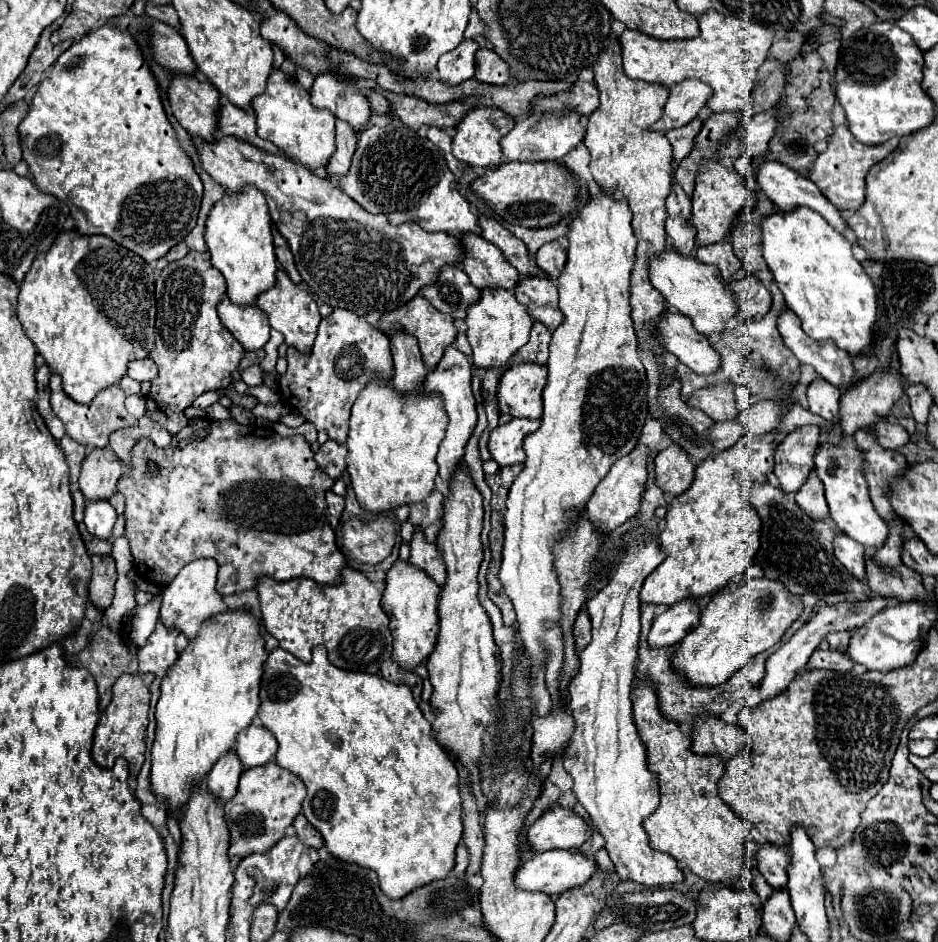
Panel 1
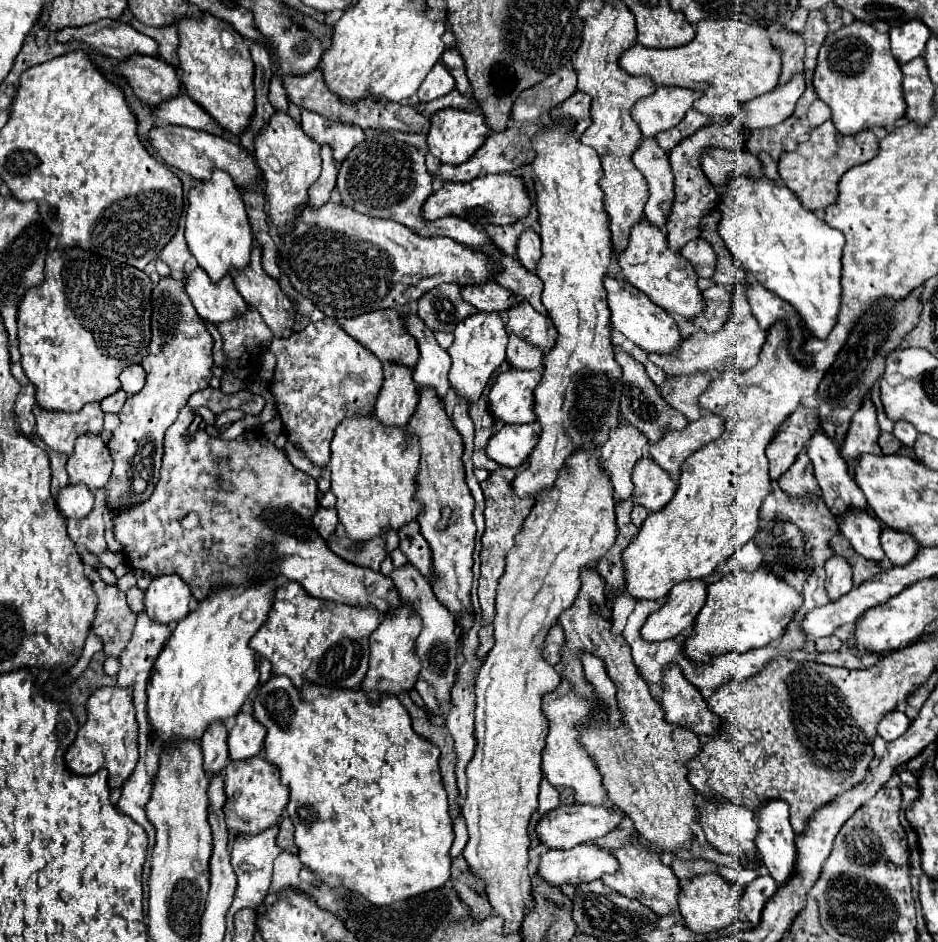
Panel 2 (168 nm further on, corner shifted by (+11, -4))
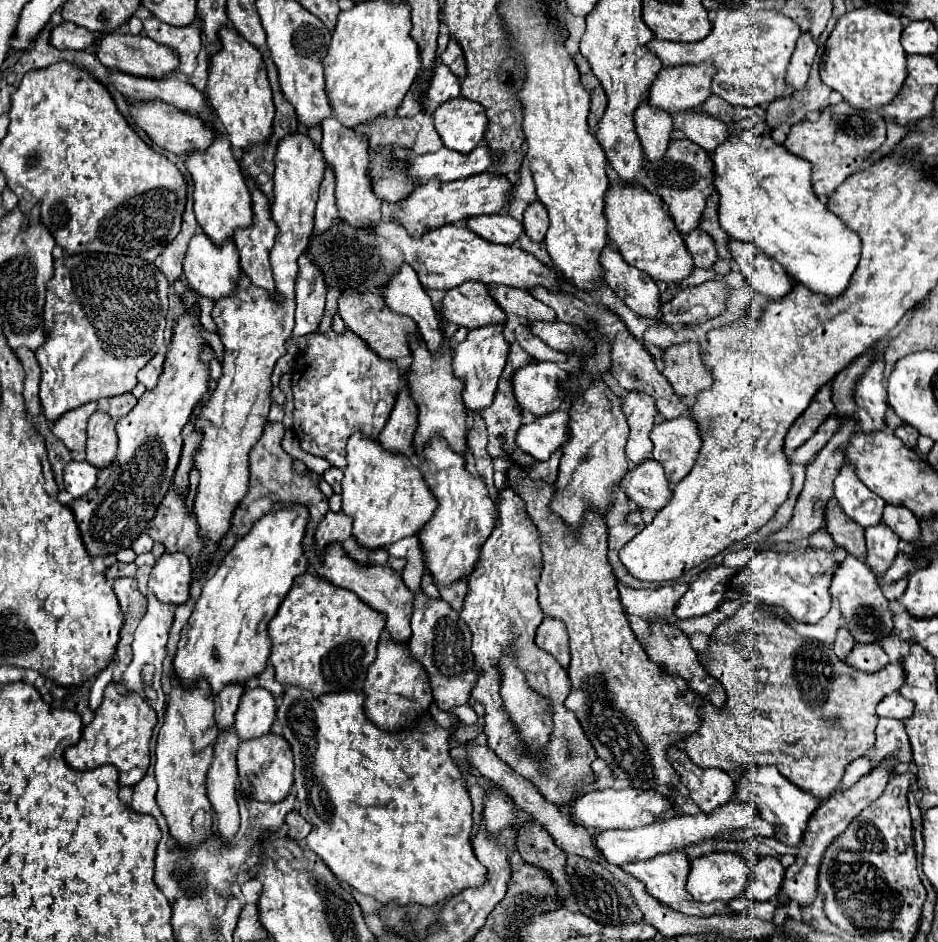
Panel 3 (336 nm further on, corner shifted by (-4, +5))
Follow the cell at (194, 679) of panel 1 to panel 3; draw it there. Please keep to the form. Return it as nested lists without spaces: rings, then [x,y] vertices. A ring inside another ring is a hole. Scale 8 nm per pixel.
[[[306,505],[276,507],[272,513],[260,517],[244,539],[238,539],[236,547],[218,563],[214,575],[204,581],[200,599],[180,633],[174,669],[180,673],[182,681],[190,685],[206,677],[214,693],[226,685],[214,697],[214,719],[220,729],[234,725],[234,713],[244,693],[244,685],[228,683],[246,683],[264,671],[270,655],[268,623],[290,591],[294,577],[308,569],[308,559],[302,549],[308,517]]]

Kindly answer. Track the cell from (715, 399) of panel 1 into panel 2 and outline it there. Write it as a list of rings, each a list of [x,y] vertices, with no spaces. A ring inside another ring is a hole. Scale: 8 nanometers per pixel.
[[[711,372],[667,378],[665,384],[661,386],[661,396],[665,398],[667,404],[671,404],[681,414],[685,414],[687,420],[697,420],[699,416],[703,416],[697,398],[709,388],[711,380],[713,380]]]

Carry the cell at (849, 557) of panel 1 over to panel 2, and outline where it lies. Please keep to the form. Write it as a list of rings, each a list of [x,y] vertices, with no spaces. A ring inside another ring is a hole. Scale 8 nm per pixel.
[[[831,556],[825,562],[825,574],[827,574],[825,586],[827,586],[831,600],[841,598],[843,594],[847,594],[853,588],[853,572],[851,572],[851,566],[845,558]]]

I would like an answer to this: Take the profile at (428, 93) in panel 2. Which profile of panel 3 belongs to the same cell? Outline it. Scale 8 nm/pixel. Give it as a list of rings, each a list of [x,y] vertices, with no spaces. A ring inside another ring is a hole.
[[[438,65],[434,69],[434,77],[428,87],[426,99],[440,105],[440,103],[456,99],[456,97],[460,97],[460,79],[446,65]]]

